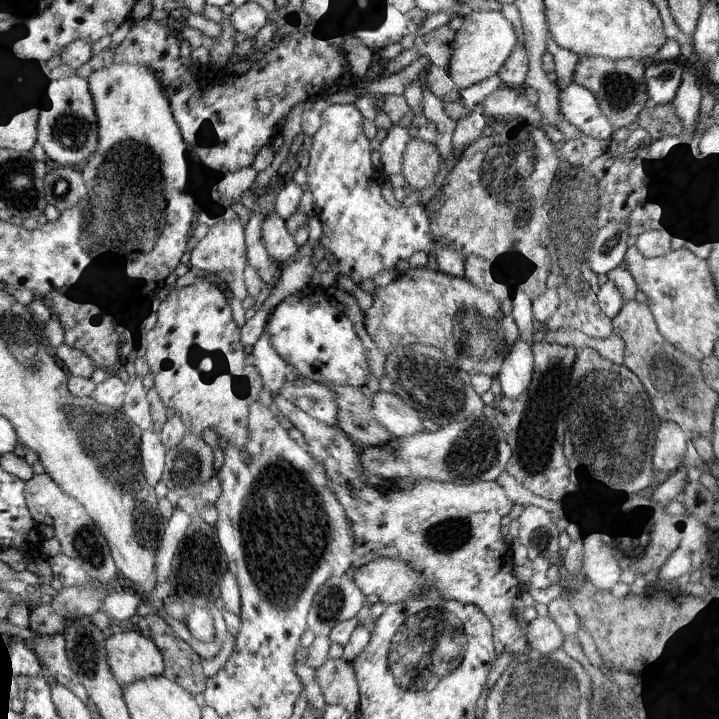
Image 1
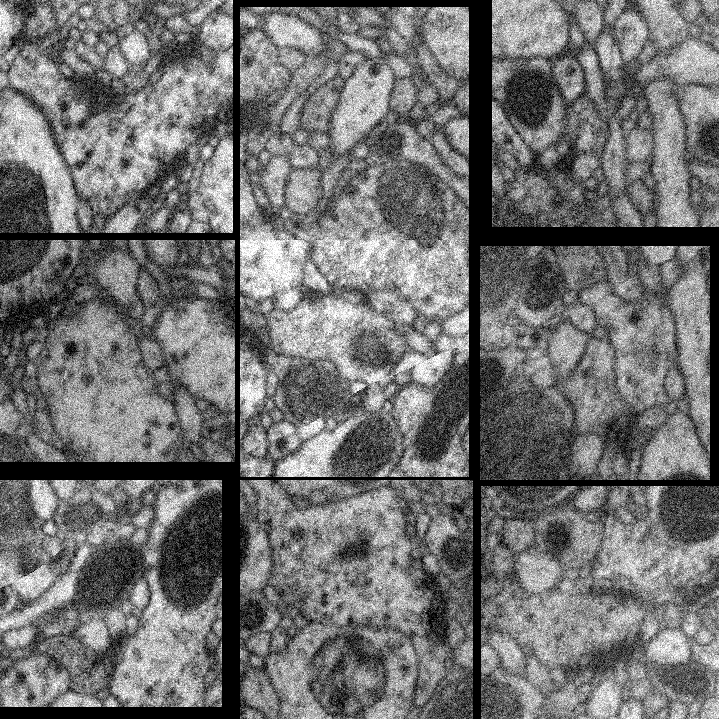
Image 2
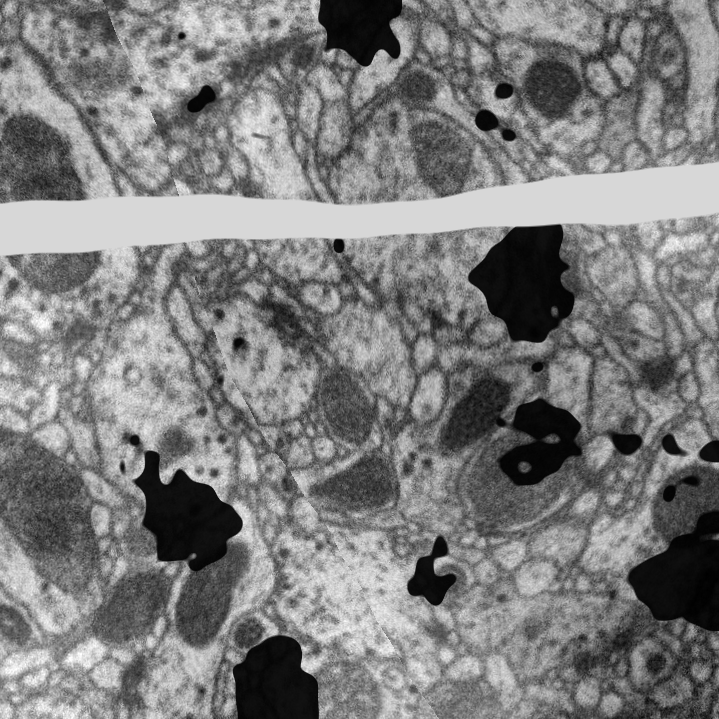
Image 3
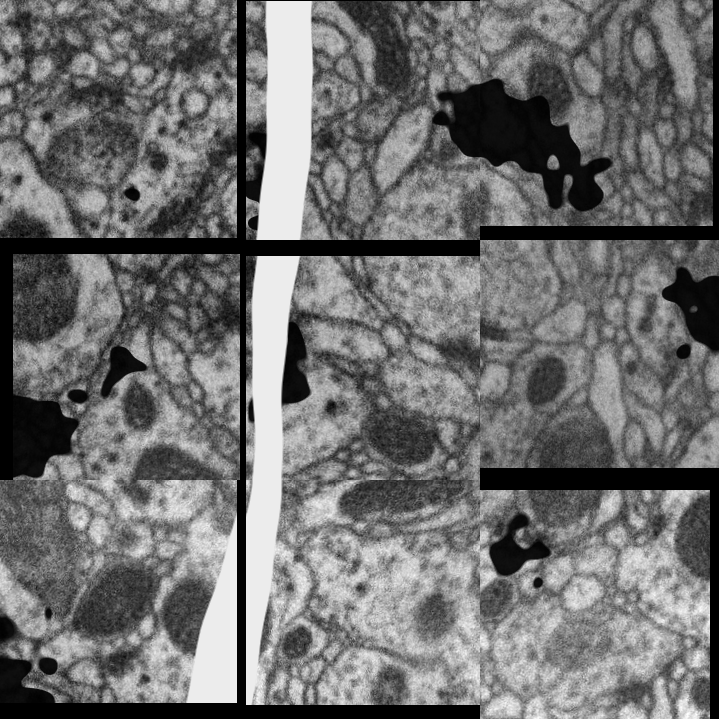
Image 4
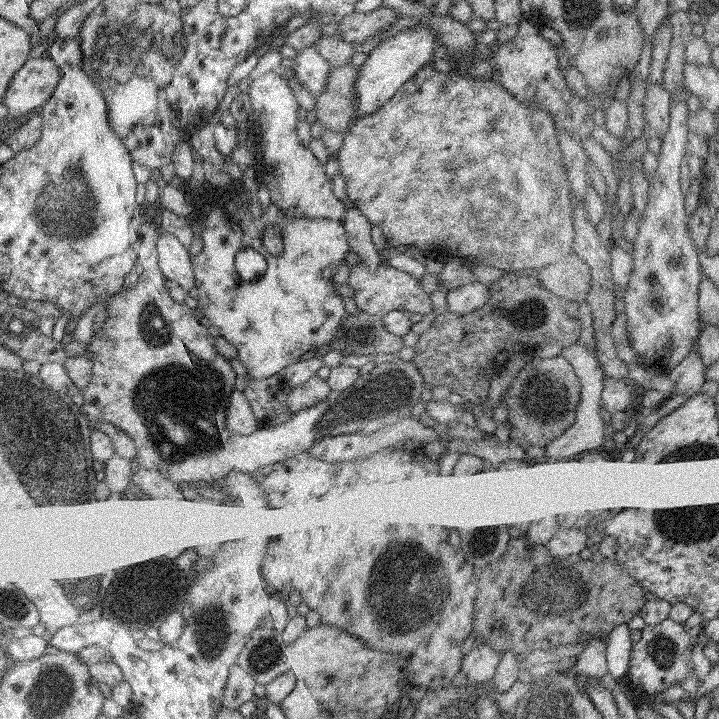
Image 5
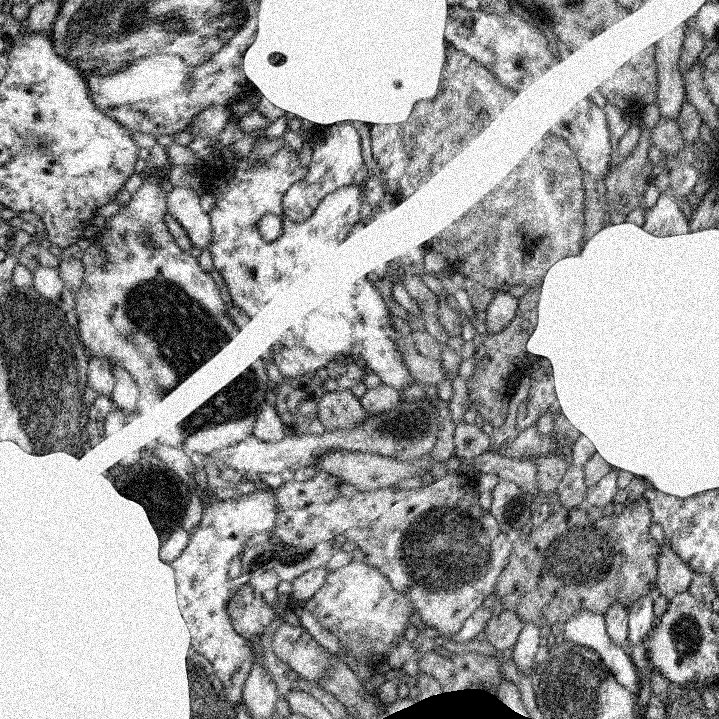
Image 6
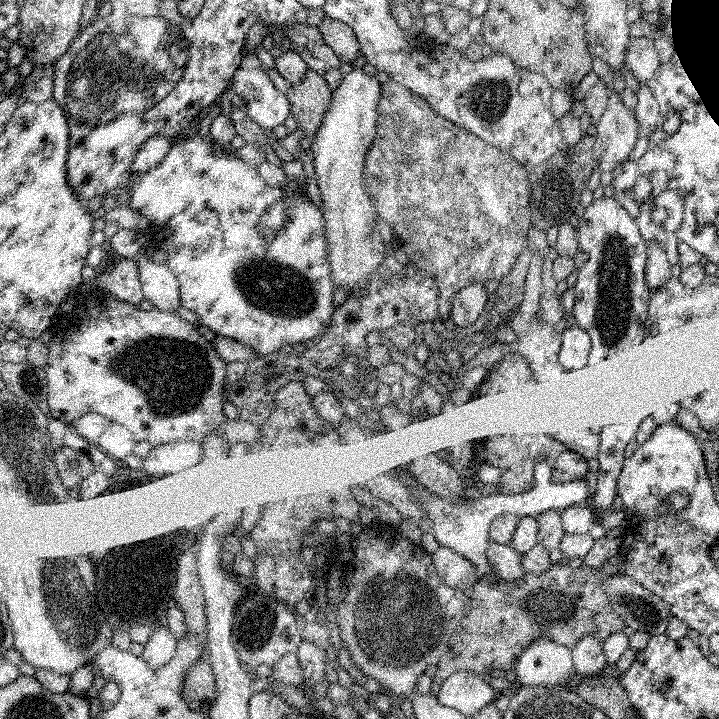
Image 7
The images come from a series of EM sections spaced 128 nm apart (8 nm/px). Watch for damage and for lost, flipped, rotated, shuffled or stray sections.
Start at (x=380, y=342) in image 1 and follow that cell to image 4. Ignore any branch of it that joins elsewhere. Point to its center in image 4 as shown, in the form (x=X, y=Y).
(x=438, y=393)

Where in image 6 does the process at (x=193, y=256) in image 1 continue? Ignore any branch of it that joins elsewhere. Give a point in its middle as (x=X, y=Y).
(x=185, y=209)

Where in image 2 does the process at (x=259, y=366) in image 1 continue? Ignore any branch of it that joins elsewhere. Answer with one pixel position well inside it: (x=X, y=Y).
(x=191, y=418)

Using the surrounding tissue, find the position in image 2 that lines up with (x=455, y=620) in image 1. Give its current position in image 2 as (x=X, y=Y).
(x=376, y=644)

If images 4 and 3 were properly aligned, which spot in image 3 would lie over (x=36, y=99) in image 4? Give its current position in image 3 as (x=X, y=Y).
(x=36, y=15)

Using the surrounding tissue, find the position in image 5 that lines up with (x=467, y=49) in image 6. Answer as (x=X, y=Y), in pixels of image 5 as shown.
(x=475, y=81)

